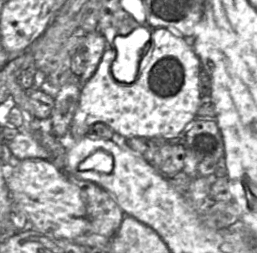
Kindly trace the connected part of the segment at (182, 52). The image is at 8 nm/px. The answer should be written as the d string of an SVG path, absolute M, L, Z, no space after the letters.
M166 28L152 30L150 44L139 62L137 78L132 83L120 83L112 75L116 51L110 47L93 76L81 86L78 107L68 132L68 142L88 135L97 122L109 126L117 138L161 138L183 135L196 119L200 103L199 75L201 63L192 45L183 37L175 37Z

